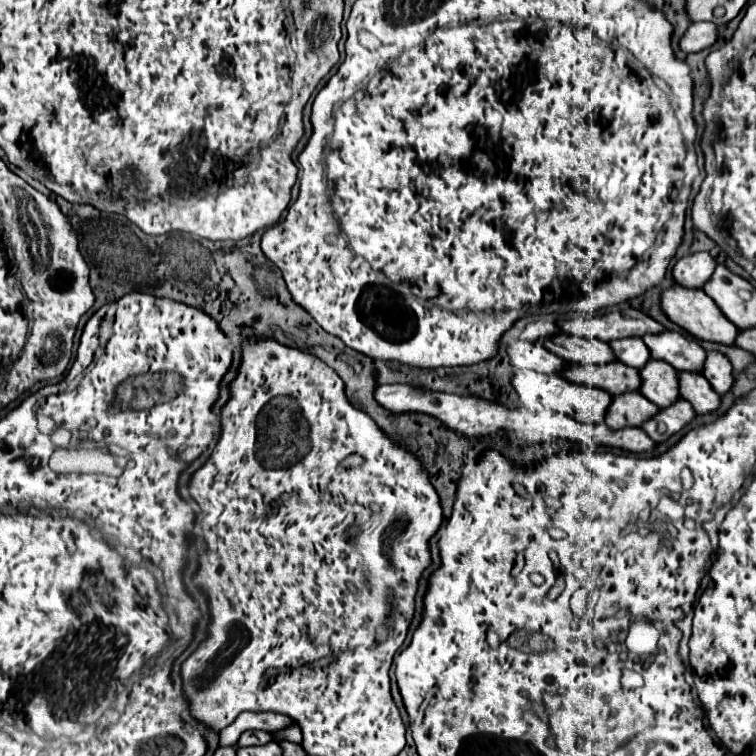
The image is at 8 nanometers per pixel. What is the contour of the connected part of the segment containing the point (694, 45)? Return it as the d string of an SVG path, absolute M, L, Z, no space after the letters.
M698 21L688 27L686 35L680 41L680 49L684 53L696 53L712 47L716 41L718 41L718 27L710 21Z

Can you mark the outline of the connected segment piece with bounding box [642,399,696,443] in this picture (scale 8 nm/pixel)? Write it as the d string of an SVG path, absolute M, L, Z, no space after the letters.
M680 399L672 407L662 409L656 417L648 419L642 425L642 429L654 443L664 443L666 439L682 431L694 417L696 417L696 411L692 409L692 405L686 399Z

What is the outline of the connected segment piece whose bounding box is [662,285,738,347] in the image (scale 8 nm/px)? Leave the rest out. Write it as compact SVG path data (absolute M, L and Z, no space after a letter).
M674 285L662 293L662 309L670 321L680 325L692 337L700 341L734 347L734 337L738 337L738 327L732 321L726 321L726 317L722 317L718 305L714 305L714 301L710 301L710 297L706 297L702 289L682 289L680 285Z

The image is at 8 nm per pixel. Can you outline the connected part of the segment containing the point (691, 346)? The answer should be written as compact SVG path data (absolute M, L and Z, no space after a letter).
M666 331L660 335L646 335L642 337L646 347L652 353L652 359L670 363L676 371L690 371L702 373L706 351L700 347L698 341L684 337L676 331Z

